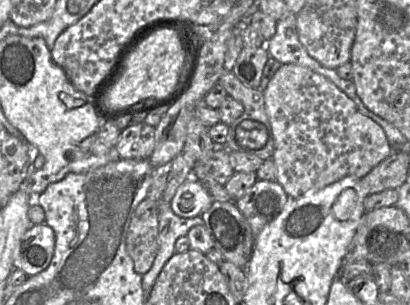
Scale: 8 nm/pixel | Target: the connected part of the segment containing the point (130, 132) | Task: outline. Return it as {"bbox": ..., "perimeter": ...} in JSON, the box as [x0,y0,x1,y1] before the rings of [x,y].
{"bbox":[115,122,155,159],"perimeter":[[[144,122],[132,124],[120,133],[115,147],[122,159],[149,159],[155,147],[155,127]]]}

